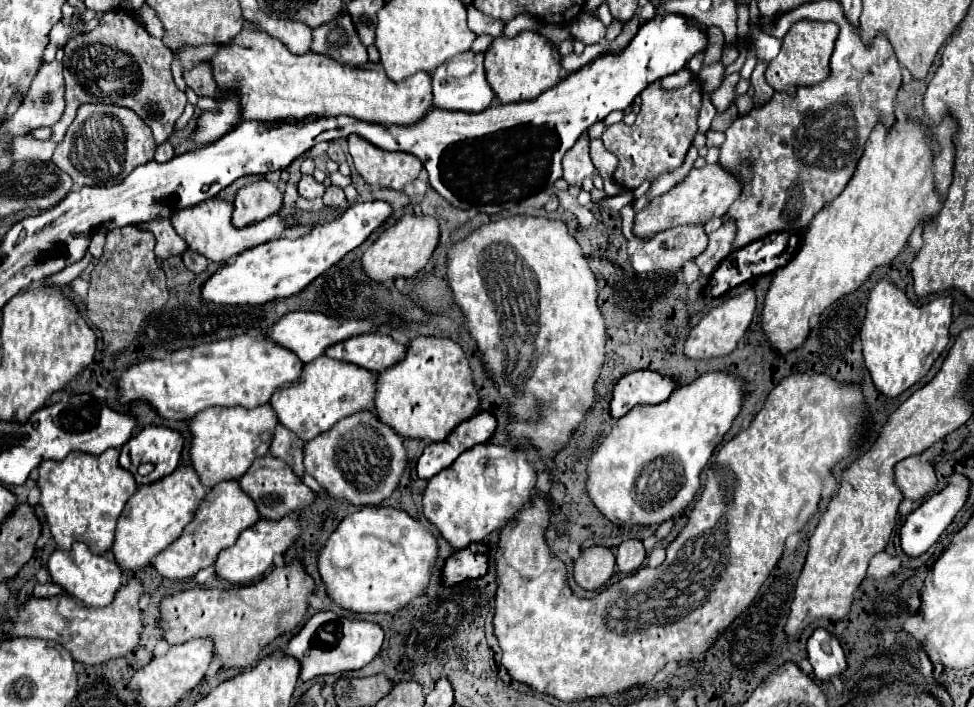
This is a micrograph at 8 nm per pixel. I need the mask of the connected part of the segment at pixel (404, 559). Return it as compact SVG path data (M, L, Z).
M362 508L354 514L348 514L338 528L330 534L322 550L318 552L318 572L326 586L328 596L334 604L348 612L374 614L374 612L390 612L404 608L410 600L418 598L430 582L430 572L438 556L436 538L414 518L410 518L404 510L396 508Z

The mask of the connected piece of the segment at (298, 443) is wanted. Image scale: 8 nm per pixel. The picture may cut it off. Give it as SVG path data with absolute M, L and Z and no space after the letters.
M280 424L276 426L272 442L270 442L270 454L284 460L296 472L298 478L304 476L302 448L304 448L304 442L296 434L292 434L288 428L284 428Z

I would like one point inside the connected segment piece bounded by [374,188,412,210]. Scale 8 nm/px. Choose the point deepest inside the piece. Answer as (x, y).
(399, 200)

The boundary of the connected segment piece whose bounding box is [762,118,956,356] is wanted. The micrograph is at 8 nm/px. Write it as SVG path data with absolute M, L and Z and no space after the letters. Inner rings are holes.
M946 118L936 128L940 142L936 156L930 150L930 134L916 122L902 126L896 122L890 130L878 124L872 130L844 192L816 214L800 250L772 274L762 308L762 330L776 354L786 356L800 348L810 334L812 316L820 316L830 304L856 292L878 266L890 264L904 250L916 226L936 216L952 182L954 126L956 122Z

